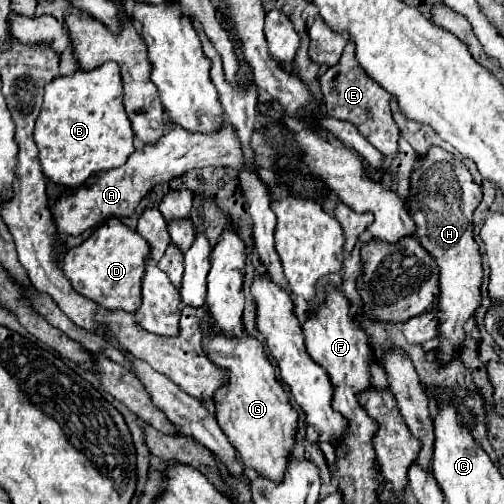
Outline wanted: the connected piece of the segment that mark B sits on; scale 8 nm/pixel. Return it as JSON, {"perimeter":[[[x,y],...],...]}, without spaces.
{"perimeter":[[[107,62],[95,70],[75,70],[69,76],[57,76],[45,86],[43,106],[39,118],[35,122],[35,144],[39,148],[39,158],[43,166],[43,174],[59,186],[79,188],[83,182],[101,172],[119,168],[133,154],[133,130],[131,122],[123,108],[123,80],[117,62]]]}

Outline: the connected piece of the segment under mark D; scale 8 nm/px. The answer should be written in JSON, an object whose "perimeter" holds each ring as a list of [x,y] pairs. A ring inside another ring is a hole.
{"perimeter":[[[109,218],[83,244],[67,250],[63,256],[63,272],[81,296],[87,296],[99,306],[135,312],[141,302],[141,278],[147,256],[147,242],[119,218]]]}

